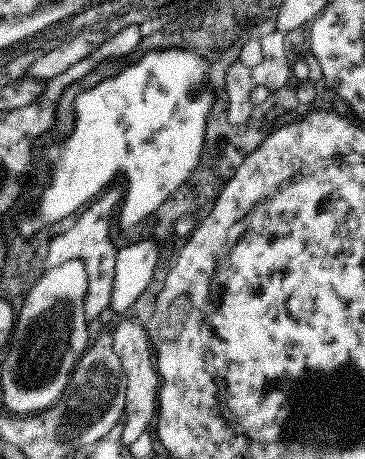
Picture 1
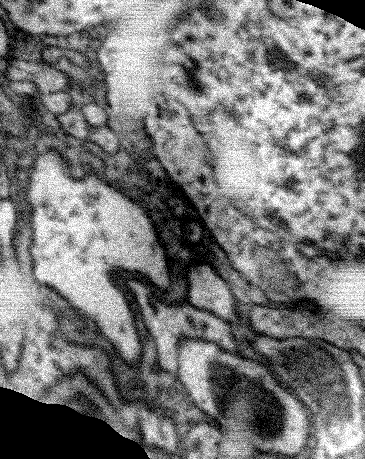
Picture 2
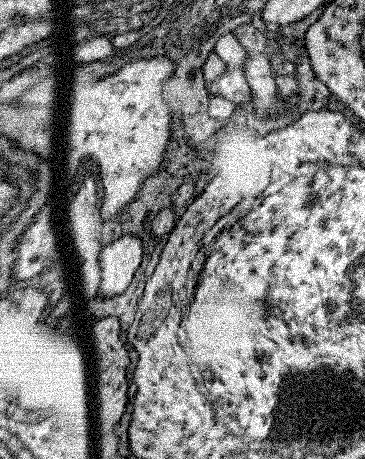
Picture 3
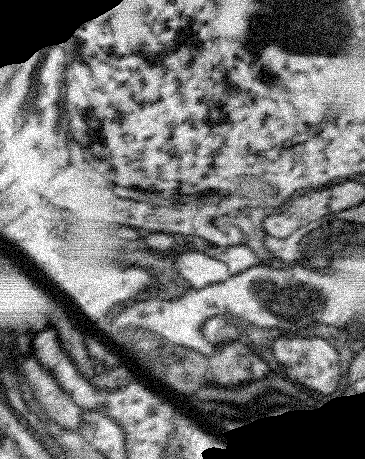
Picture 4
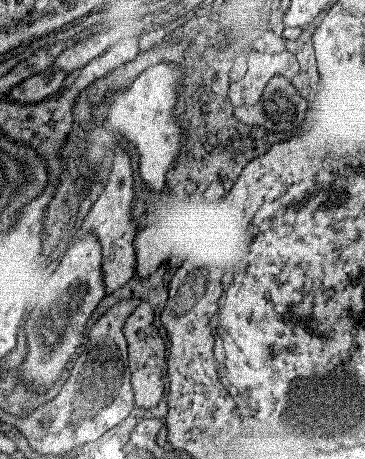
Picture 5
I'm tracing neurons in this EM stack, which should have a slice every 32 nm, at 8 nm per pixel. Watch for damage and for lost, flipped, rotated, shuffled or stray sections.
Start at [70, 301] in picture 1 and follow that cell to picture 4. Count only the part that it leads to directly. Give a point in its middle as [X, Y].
[292, 297]

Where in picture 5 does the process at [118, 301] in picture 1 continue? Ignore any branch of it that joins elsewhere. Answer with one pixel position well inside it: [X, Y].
[154, 243]

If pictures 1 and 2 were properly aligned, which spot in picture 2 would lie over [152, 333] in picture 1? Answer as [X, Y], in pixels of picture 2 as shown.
[283, 302]

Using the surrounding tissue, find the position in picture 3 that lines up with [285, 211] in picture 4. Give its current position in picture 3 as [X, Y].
[122, 338]

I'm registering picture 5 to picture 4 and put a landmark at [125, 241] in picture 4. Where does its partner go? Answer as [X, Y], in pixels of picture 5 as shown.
[202, 188]

